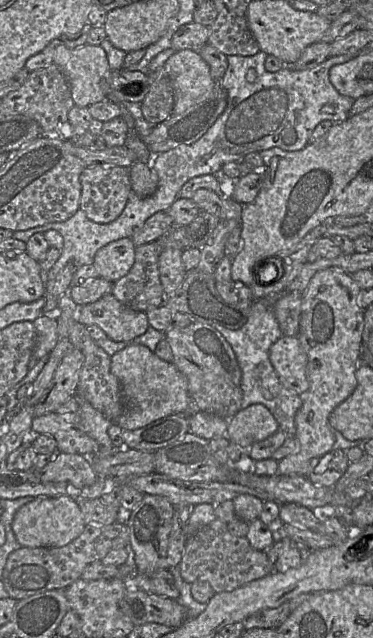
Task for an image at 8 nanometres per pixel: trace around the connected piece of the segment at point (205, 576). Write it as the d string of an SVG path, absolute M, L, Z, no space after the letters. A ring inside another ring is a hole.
M216 518L187 538L179 571L187 583L206 581L218 594L267 576L274 571L274 564L269 561L266 552L254 549L245 536L233 536L227 524Z

